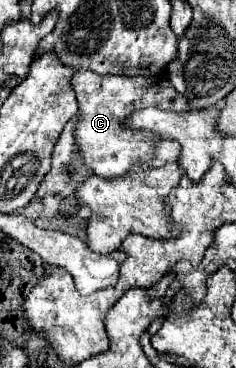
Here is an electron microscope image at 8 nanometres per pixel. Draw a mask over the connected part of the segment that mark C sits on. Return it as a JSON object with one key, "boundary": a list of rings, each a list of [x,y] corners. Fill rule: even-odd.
{"boundary":[[[76,70],[72,80],[72,90],[78,98],[80,116],[74,126],[74,138],[78,154],[94,174],[102,178],[116,178],[130,170],[132,164],[142,162],[148,166],[162,166],[168,160],[176,160],[180,146],[172,140],[154,140],[146,134],[126,130],[122,118],[134,110],[156,106],[170,110],[188,110],[188,102],[180,96],[166,78],[148,78],[148,76],[114,76],[114,74],[96,74],[94,70]]]}

